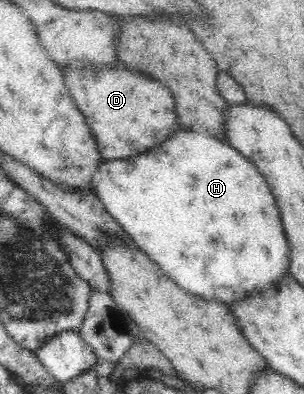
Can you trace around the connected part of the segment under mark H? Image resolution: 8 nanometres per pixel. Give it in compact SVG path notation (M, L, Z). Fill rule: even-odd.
M181 124L176 131L166 139L156 143L154 147L146 149L144 153L138 153L136 157L128 159L104 160L94 167L92 175L92 191L104 204L106 211L114 218L114 221L122 227L122 230L130 236L134 245L138 246L145 254L162 270L164 275L186 293L192 293L204 300L217 300L224 305L232 304L239 300L247 299L248 296L257 295L272 283L278 282L288 271L288 244L284 237L284 228L280 217L277 201L267 184L263 172L260 171L247 157L236 151L226 141L220 141L216 137L202 129L184 129Z

